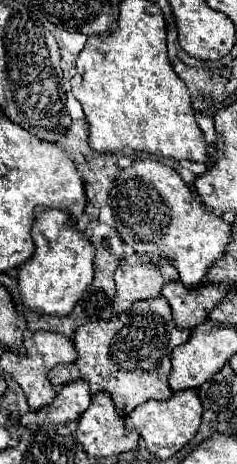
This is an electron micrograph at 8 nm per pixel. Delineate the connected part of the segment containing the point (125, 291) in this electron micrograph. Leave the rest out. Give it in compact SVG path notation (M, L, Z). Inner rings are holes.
M132 254L124 258L116 268L116 298L114 310L118 314L128 312L134 302L156 298L162 294L166 282L178 280L176 270L156 256Z

